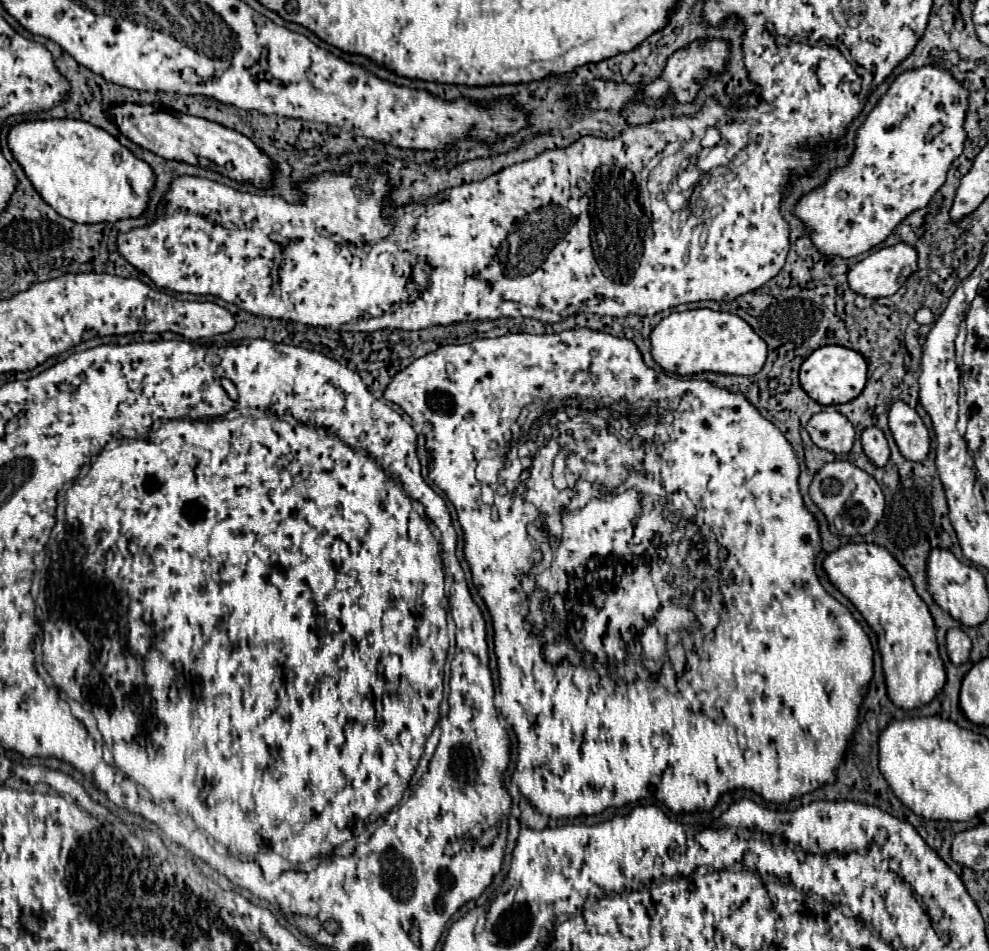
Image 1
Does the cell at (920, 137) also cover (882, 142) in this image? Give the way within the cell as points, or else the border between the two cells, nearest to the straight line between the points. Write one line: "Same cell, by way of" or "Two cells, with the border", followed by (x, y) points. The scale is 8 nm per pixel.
Same cell, by way of (901, 138)

